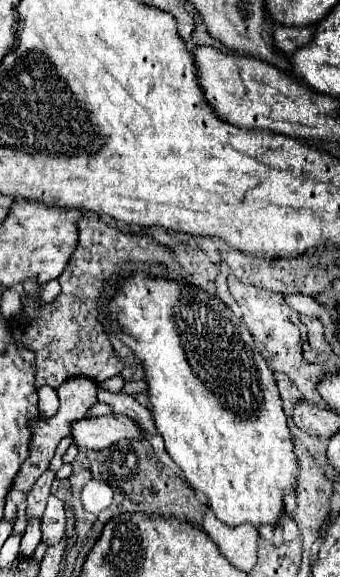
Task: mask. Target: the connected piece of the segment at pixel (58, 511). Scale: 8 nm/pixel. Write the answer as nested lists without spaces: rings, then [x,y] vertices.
[[[55,495],[49,497],[47,501],[47,509],[43,513],[43,521],[41,521],[41,543],[45,543],[47,547],[57,545],[63,539],[65,533],[65,503],[61,499],[57,499]]]

